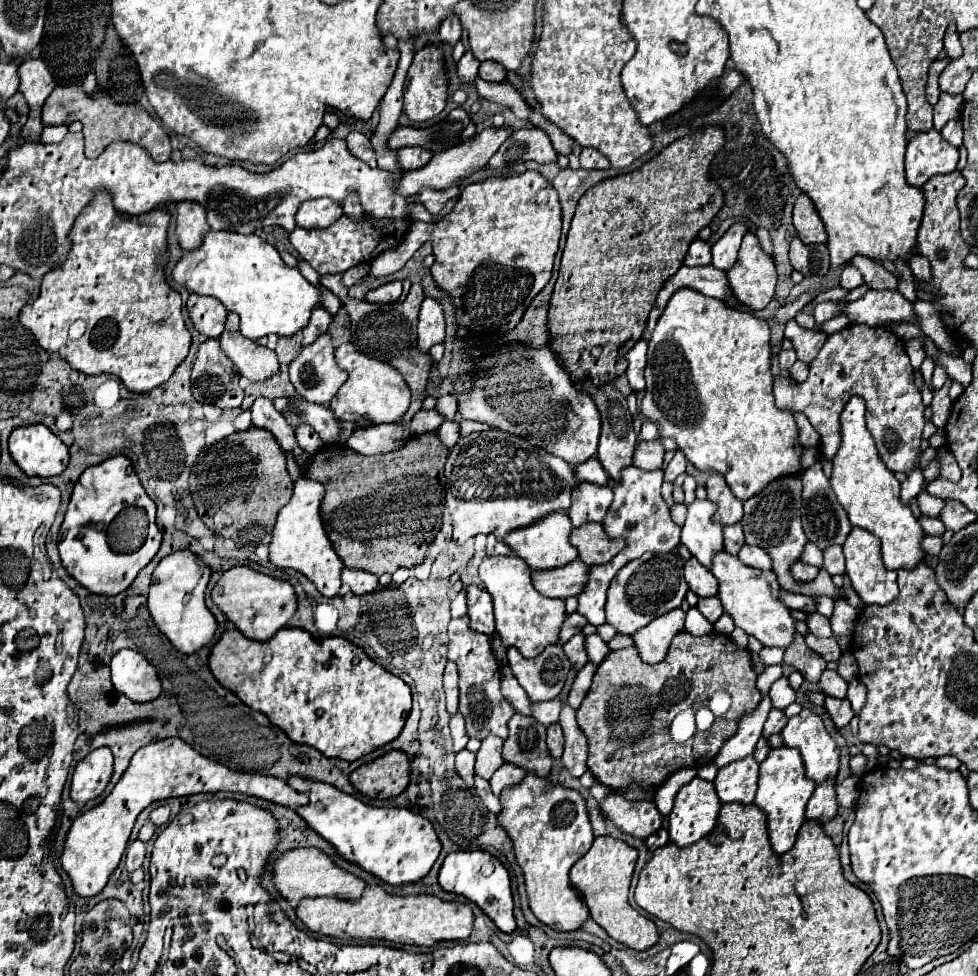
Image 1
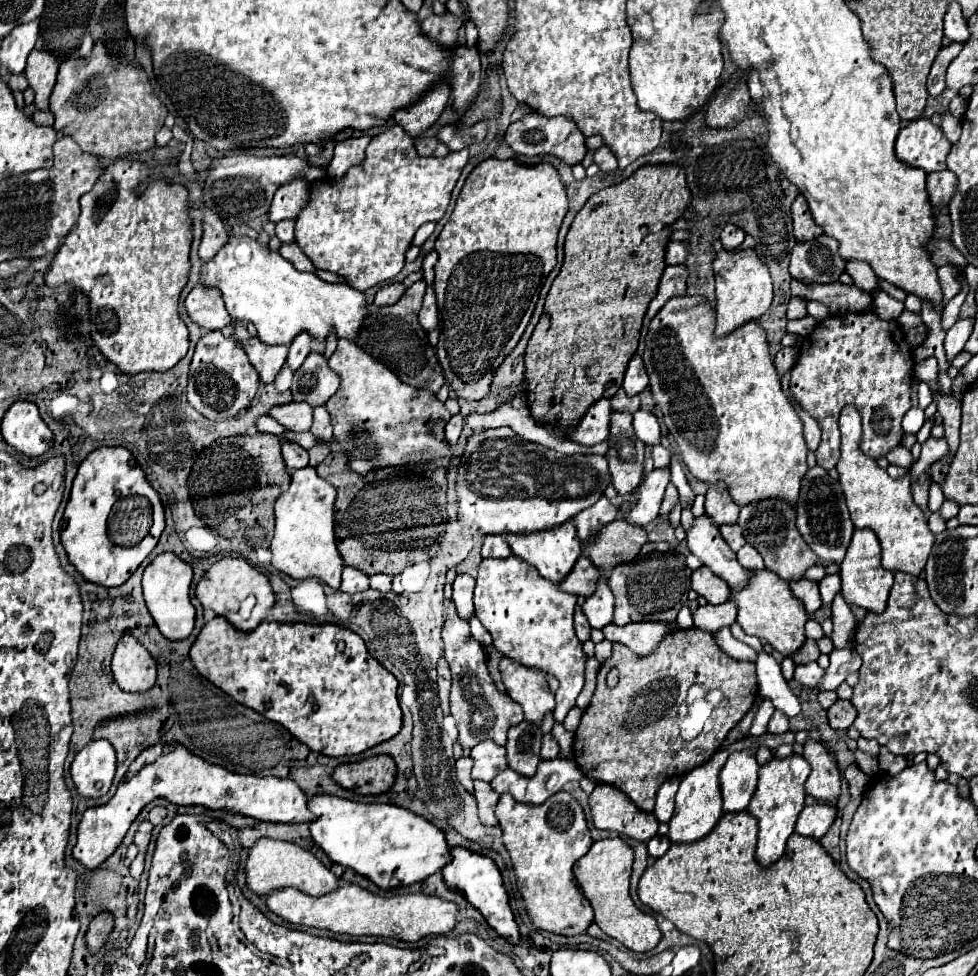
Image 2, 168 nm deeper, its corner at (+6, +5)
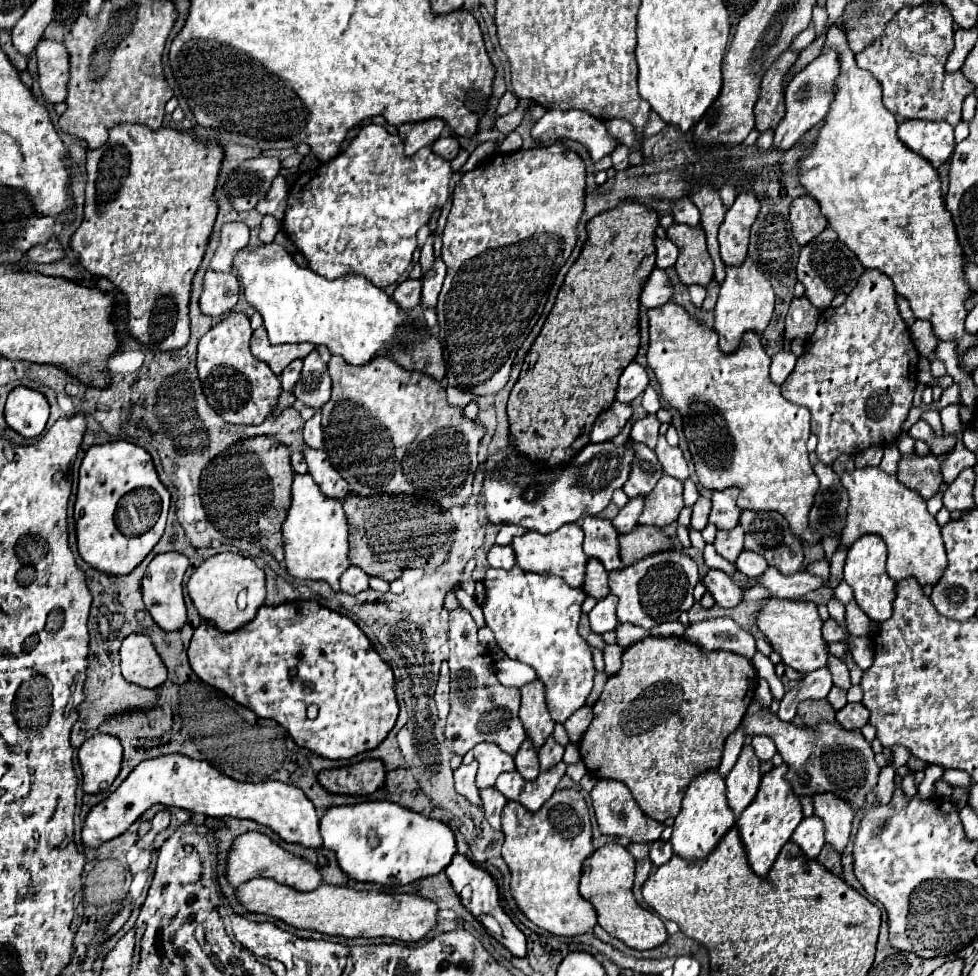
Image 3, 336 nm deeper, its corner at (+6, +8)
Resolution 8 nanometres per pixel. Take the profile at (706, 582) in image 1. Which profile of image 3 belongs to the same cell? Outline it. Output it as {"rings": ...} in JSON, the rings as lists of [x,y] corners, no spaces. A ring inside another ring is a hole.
{"rings":[[[709,570],[701,582],[707,588],[707,592],[715,598],[717,606],[733,608],[741,602],[743,590],[737,584],[733,584],[731,576],[723,570]]]}

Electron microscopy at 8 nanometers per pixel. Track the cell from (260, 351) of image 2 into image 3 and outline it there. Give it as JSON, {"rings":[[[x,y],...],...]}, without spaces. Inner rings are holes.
{"rings":[[[257,328],[251,336],[251,354],[255,358],[259,358],[261,362],[265,362],[273,374],[281,374],[295,358],[305,358],[311,350],[315,350],[313,344],[297,344],[297,346],[289,346],[289,344],[281,344],[281,346],[273,346],[267,340],[265,328]]]}

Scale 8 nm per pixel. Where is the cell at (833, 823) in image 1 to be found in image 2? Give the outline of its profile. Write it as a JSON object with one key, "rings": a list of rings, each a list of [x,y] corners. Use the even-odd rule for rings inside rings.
{"rings":[[[835,819],[835,823],[827,831],[827,835],[819,841],[821,847],[825,847],[827,853],[833,857],[835,863],[839,863],[839,825],[841,825],[841,819]]]}

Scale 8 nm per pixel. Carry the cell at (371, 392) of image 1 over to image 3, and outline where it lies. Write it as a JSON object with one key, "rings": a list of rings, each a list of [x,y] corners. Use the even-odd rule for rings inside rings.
{"rings":[[[339,356],[329,360],[333,396],[321,408],[325,450],[333,468],[347,480],[349,490],[359,496],[373,494],[419,494],[431,496],[443,508],[465,504],[471,496],[473,474],[479,468],[477,444],[485,430],[461,416],[461,408],[447,404],[445,390],[427,374],[407,372],[387,356],[375,356],[363,366],[353,366]]]}

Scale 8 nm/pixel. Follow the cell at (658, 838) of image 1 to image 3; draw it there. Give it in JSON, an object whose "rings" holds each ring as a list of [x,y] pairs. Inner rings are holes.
{"rings":[[[663,840],[653,842],[649,856],[651,856],[651,862],[653,862],[655,866],[665,864],[665,862],[673,856],[673,846],[671,846],[671,842],[663,842]]]}

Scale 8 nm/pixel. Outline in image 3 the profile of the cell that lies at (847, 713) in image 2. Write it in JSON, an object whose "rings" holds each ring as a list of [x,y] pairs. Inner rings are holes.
{"rings":[[[857,702],[857,704],[847,704],[847,706],[843,706],[841,710],[837,710],[837,714],[835,714],[835,718],[837,718],[837,722],[845,728],[845,730],[859,730],[859,728],[863,728],[865,724],[867,724],[867,720],[869,720],[869,710],[861,704],[861,702]]]}

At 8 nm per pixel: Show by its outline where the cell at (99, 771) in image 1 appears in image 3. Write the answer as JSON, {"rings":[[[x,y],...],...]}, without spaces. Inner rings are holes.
{"rings":[[[97,734],[79,748],[83,790],[87,794],[105,792],[121,770],[121,742],[109,734]]]}

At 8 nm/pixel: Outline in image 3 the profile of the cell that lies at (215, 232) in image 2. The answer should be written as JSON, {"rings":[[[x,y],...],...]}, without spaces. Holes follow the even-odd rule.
{"rings":[[[227,222],[219,234],[219,246],[211,258],[211,268],[215,272],[229,272],[233,254],[245,248],[249,242],[249,228],[243,222]]]}

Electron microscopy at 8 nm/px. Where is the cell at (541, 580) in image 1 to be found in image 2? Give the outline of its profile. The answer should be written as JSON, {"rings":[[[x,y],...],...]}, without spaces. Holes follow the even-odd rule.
{"rings":[[[581,555],[579,561],[575,563],[573,571],[567,575],[565,581],[559,583],[559,587],[569,593],[575,593],[575,595],[591,597],[591,593],[595,593],[595,589],[597,589],[599,575],[601,575],[601,571],[589,561],[589,557]]]}

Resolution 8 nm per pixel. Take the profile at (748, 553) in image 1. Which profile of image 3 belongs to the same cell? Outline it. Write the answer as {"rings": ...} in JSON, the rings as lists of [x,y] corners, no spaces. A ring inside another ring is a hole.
{"rings":[[[743,550],[735,562],[735,566],[747,574],[747,576],[757,576],[757,574],[763,574],[765,568],[767,568],[767,562],[761,554],[757,552],[751,552],[751,550]]]}

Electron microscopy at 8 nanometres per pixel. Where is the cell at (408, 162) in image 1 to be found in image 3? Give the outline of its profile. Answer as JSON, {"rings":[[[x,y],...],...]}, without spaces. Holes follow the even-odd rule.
{"rings":[[[447,136],[447,138],[439,138],[431,150],[439,156],[443,156],[445,160],[453,160],[457,156],[457,150],[459,150],[459,142],[453,138],[453,136]]]}

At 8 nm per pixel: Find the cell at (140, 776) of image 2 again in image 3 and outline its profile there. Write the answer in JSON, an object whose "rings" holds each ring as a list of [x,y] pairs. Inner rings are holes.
{"rings":[[[165,754],[141,762],[109,798],[91,808],[83,824],[83,846],[99,848],[101,844],[121,836],[153,804],[177,806],[217,818],[249,818],[269,826],[287,842],[299,842],[309,848],[321,846],[319,814],[309,798],[297,790],[297,786],[289,786],[277,780],[261,784],[239,782],[215,770],[209,762],[193,760],[185,754]]]}

